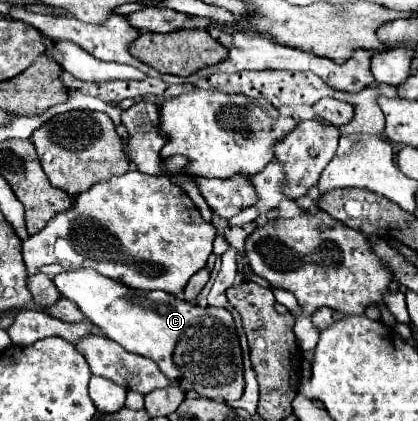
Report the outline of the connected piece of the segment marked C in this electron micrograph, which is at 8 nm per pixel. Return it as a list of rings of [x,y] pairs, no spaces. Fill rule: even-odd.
[[[94,269],[66,271],[52,281],[62,297],[74,301],[108,339],[120,343],[130,353],[156,361],[160,371],[178,387],[194,389],[210,399],[236,401],[242,397],[242,349],[228,309],[202,309],[194,303],[174,299],[174,295],[164,291],[132,289]]]

